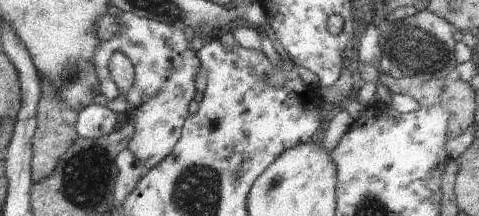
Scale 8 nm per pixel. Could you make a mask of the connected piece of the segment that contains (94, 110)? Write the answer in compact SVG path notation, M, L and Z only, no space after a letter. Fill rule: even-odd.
M90 104L78 112L76 133L84 139L99 139L116 131L118 113L100 104Z

